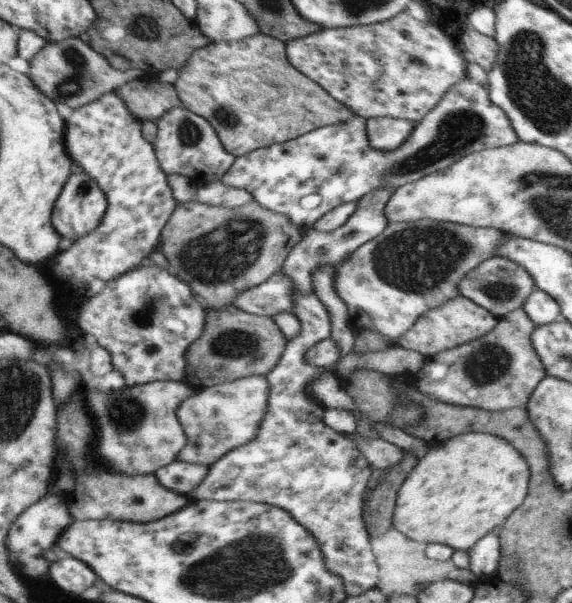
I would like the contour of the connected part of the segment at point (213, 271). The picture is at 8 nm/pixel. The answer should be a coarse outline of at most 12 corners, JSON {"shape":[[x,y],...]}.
{"shape":[[254,198],[178,203],[160,250],[207,312],[303,235]]}

